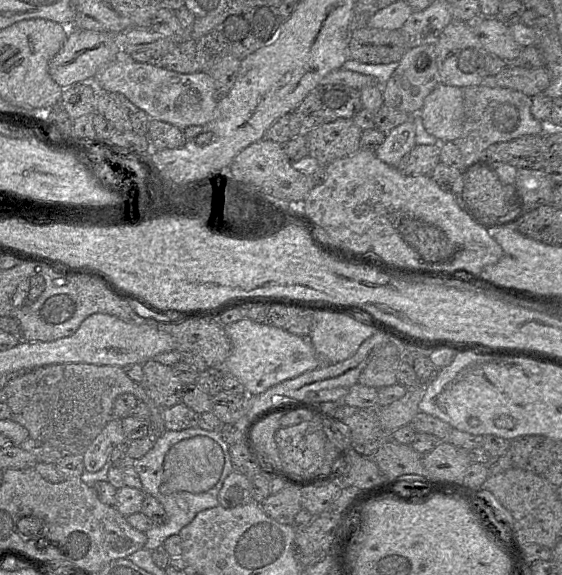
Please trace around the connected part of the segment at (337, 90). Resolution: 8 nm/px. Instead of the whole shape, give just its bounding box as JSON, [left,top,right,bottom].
[318,84,364,122]

